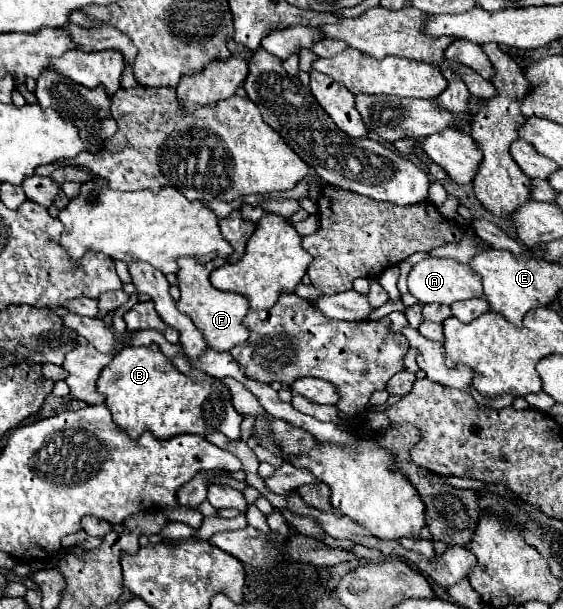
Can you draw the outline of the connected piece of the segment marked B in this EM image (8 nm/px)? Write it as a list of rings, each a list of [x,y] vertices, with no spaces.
[[[157,345],[125,347],[101,371],[97,391],[105,395],[113,421],[127,431],[131,439],[139,439],[145,431],[157,439],[171,439],[181,433],[205,435],[219,431],[231,440],[239,439],[239,425],[243,417],[235,413],[230,391],[217,381],[193,383],[177,371]]]

